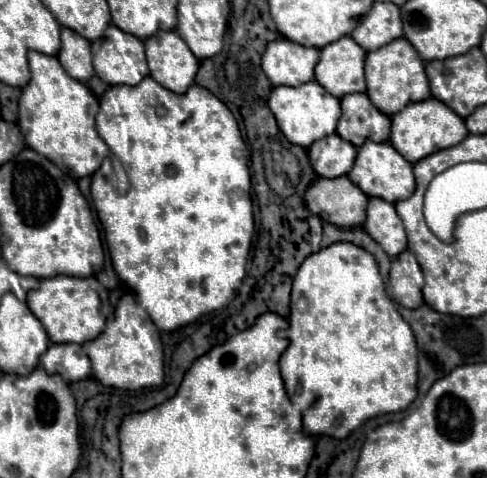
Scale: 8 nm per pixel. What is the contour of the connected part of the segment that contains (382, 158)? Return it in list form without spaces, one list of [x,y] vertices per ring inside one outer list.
[[[367,139],[363,147],[359,147],[355,163],[349,171],[349,179],[367,195],[367,197],[381,197],[389,203],[395,203],[399,199],[407,199],[415,189],[413,179],[413,165],[399,155],[391,143],[375,143]]]

